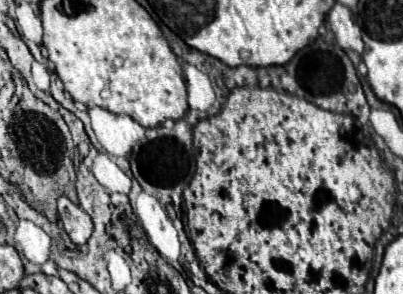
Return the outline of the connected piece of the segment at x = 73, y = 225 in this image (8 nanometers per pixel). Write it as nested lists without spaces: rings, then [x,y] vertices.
[[[66,197],[58,199],[58,221],[74,245],[84,245],[92,235],[92,219]]]

